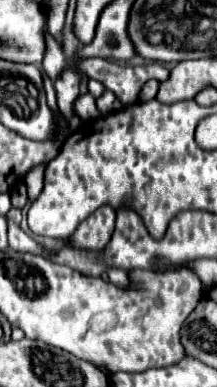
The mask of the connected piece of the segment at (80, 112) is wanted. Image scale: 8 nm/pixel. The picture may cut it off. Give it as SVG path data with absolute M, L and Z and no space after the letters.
M90 94L80 96L80 98L76 100L74 108L76 108L76 114L83 121L91 121L100 116L100 112L98 112L98 108L96 108L96 100L94 100Z

